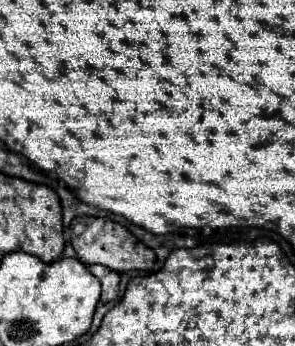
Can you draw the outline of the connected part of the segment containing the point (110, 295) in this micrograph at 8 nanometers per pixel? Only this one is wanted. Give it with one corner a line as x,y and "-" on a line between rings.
90,266
90,272
100,280
102,284
102,296
100,302
110,302
118,296
118,282
120,276
114,270
106,270
106,266

